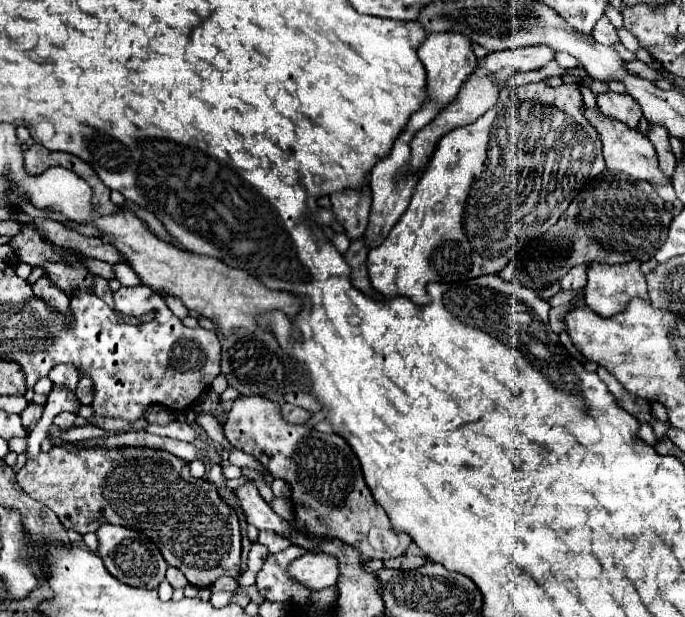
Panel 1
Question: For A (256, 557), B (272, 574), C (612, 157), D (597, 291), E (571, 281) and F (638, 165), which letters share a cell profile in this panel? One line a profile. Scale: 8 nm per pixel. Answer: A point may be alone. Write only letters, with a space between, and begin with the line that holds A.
A
B
C F
D
E

